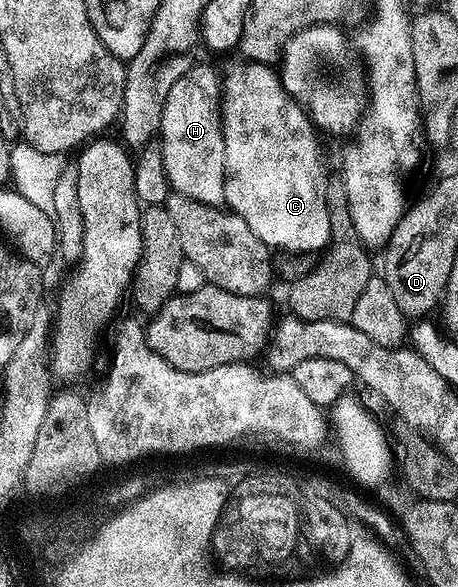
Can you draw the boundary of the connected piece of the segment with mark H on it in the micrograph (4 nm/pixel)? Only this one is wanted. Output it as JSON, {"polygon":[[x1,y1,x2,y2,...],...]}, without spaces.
{"polygon":[[195,65,185,76,178,78,176,84,168,88,158,134,169,189,192,200,200,200,200,204,225,207,226,169,219,82,210,66]]}

